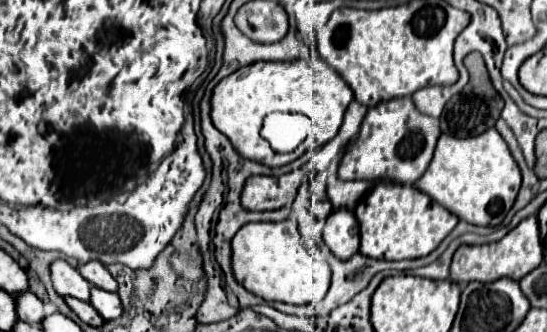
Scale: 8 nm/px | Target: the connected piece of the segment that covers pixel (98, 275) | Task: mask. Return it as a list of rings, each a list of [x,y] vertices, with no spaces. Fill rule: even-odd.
[[[88,262],[88,264],[80,264],[78,272],[84,274],[84,278],[94,284],[96,288],[102,288],[106,292],[118,292],[118,282],[112,278],[112,274],[108,274],[108,270],[100,264],[100,262]]]

